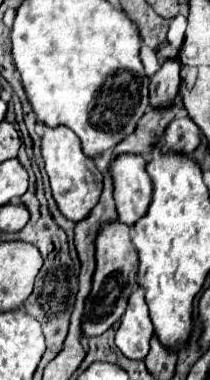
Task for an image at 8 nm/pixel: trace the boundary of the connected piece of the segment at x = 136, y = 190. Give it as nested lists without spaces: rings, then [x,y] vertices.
[[[121,155],[111,163],[115,171],[115,203],[119,221],[133,227],[151,205],[153,183],[145,171],[147,157],[143,155]]]

